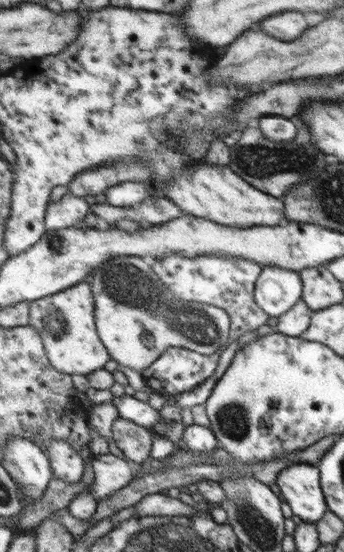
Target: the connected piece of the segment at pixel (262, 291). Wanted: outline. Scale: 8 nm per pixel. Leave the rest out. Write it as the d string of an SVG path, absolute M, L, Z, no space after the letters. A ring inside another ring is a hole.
M276 264L261 266L253 286L253 298L270 317L278 317L301 299L300 276Z

